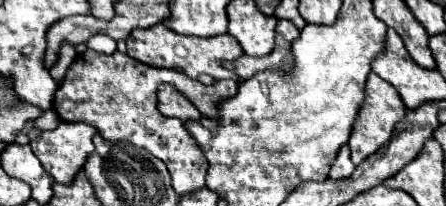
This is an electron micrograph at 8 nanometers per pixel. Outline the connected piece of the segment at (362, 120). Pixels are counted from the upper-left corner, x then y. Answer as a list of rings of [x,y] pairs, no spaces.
[[[371,71],[367,77],[367,83],[365,83],[365,99],[361,103],[361,109],[359,109],[353,129],[351,129],[351,139],[349,139],[351,161],[355,165],[359,165],[365,157],[375,153],[383,143],[387,143],[391,139],[395,123],[399,123],[403,117],[405,117],[405,105],[403,105],[399,93],[393,89],[393,85],[381,81],[381,77],[377,77],[377,73]]]

